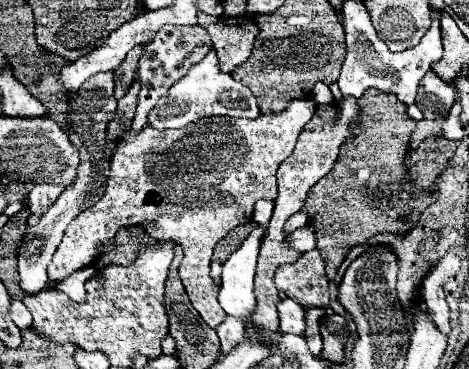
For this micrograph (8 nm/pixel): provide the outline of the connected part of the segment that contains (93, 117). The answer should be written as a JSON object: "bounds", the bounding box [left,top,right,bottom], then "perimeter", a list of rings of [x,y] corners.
{"bounds":[17,72,117,296],"perimeter":[[[113,72],[93,76],[91,80],[87,80],[83,84],[83,88],[103,88],[103,90],[89,90],[89,92],[69,98],[65,132],[69,132],[71,144],[79,148],[81,162],[77,168],[77,180],[75,180],[75,184],[71,184],[71,188],[67,186],[63,190],[63,194],[57,198],[57,202],[43,216],[39,216],[35,220],[35,224],[29,220],[27,234],[23,236],[23,242],[19,244],[19,252],[17,252],[17,270],[19,270],[19,278],[21,278],[19,286],[29,296],[37,294],[39,290],[43,290],[47,286],[47,282],[49,282],[47,266],[63,238],[67,224],[83,208],[89,208],[91,204],[95,204],[95,200],[99,200],[99,196],[105,190],[105,180],[107,180],[109,162],[111,162],[111,150],[105,140],[105,128],[107,128],[107,122],[115,116],[115,104],[117,104],[117,100],[113,98]]]}

